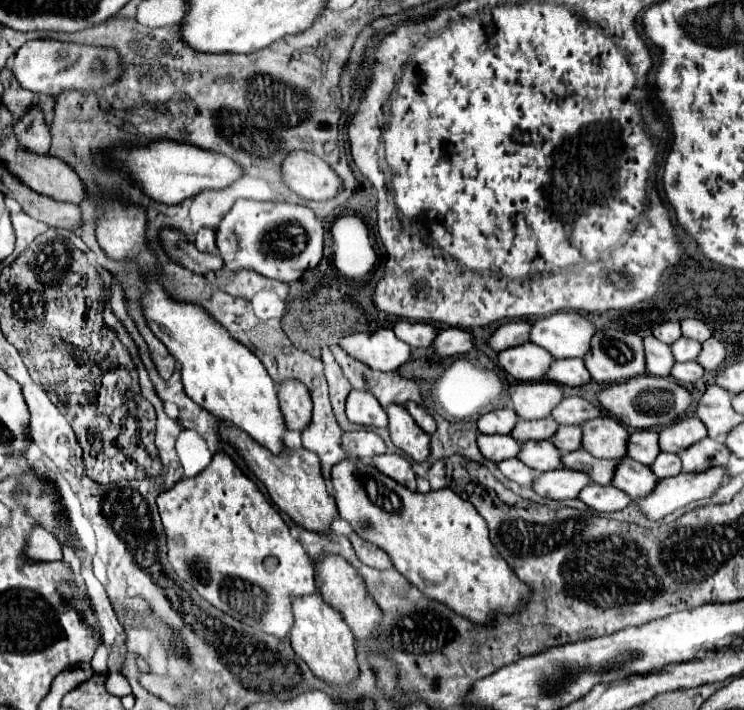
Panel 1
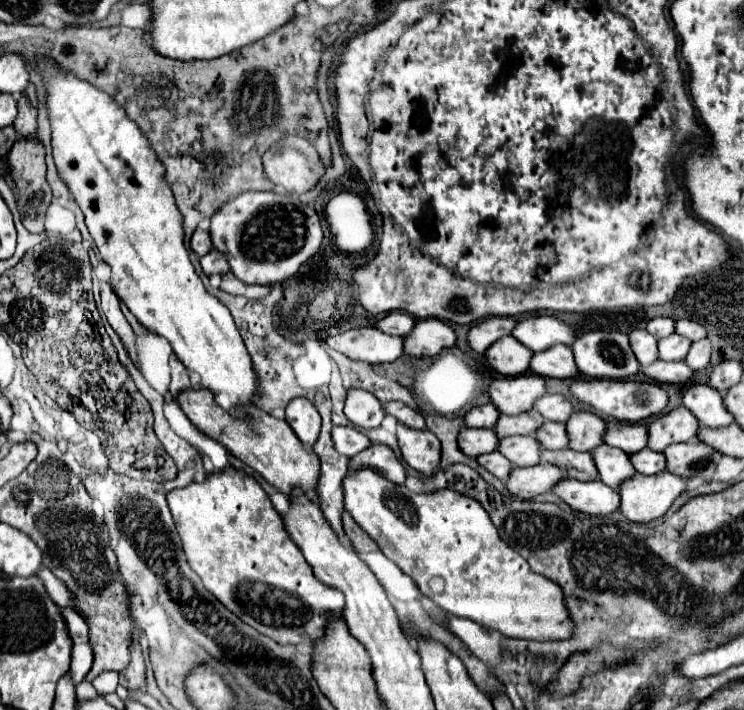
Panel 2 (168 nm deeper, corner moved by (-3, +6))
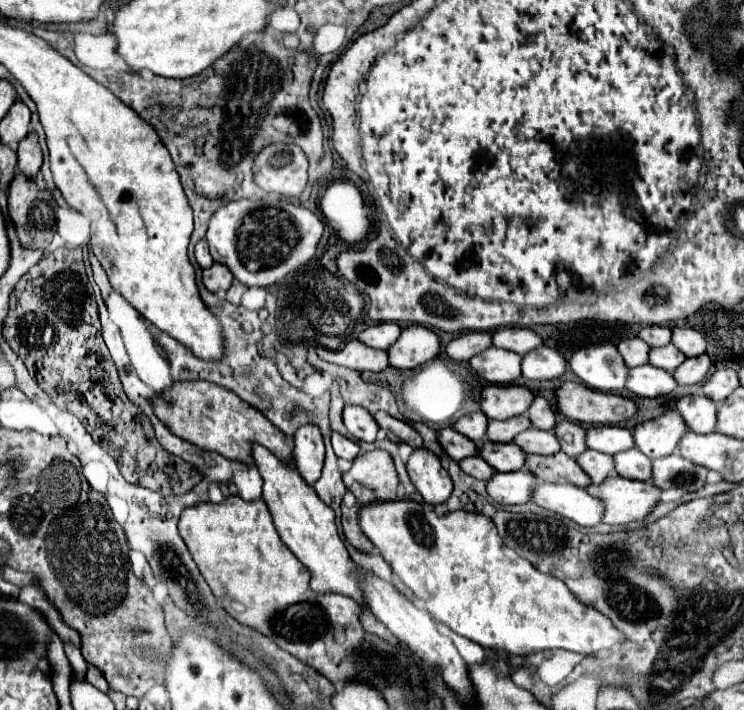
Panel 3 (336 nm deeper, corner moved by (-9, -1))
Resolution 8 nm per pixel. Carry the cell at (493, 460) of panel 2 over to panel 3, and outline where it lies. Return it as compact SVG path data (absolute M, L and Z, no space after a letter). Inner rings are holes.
M467 457L463 461L459 461L461 469L467 473L467 475L473 475L477 479L483 479L483 481L489 481L497 471L493 471L493 467L489 467L489 463L485 463L481 457Z

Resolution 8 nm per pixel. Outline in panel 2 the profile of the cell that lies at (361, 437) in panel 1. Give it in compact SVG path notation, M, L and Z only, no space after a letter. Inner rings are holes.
M333 426L331 430L331 438L333 438L333 444L335 444L335 450L343 456L355 456L359 454L363 448L367 448L371 442L365 434L361 434L359 430L347 426Z

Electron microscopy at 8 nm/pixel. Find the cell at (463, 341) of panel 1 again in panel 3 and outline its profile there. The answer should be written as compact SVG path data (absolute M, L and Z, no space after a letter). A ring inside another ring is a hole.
M409 325L403 329L401 339L387 349L389 365L397 369L417 369L419 365L435 359L439 349L439 337L431 329Z

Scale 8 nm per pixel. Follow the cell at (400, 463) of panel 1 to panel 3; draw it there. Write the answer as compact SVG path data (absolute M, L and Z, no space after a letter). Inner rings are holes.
M375 449L375 451L359 455L353 461L353 467L343 475L343 481L345 481L347 489L355 491L357 499L359 499L357 483L371 489L373 497L377 497L377 499L387 501L387 499L397 497L399 475L395 471L395 463L393 463L391 455L383 449Z

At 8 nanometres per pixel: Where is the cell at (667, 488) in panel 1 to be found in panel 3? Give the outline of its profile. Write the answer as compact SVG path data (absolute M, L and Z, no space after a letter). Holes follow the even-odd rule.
M611 475L601 485L591 485L587 489L591 495L603 499L605 517L603 523L633 523L645 521L649 513L659 505L661 489L647 481L621 479L621 475Z

